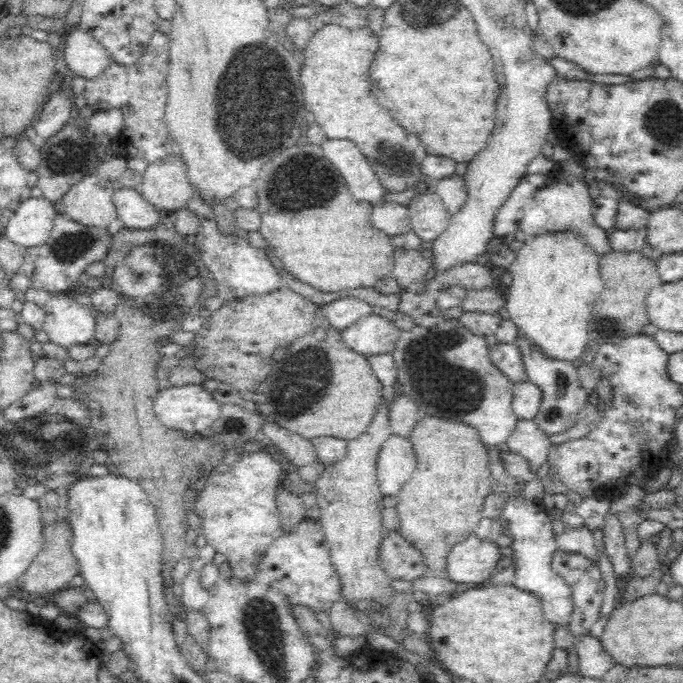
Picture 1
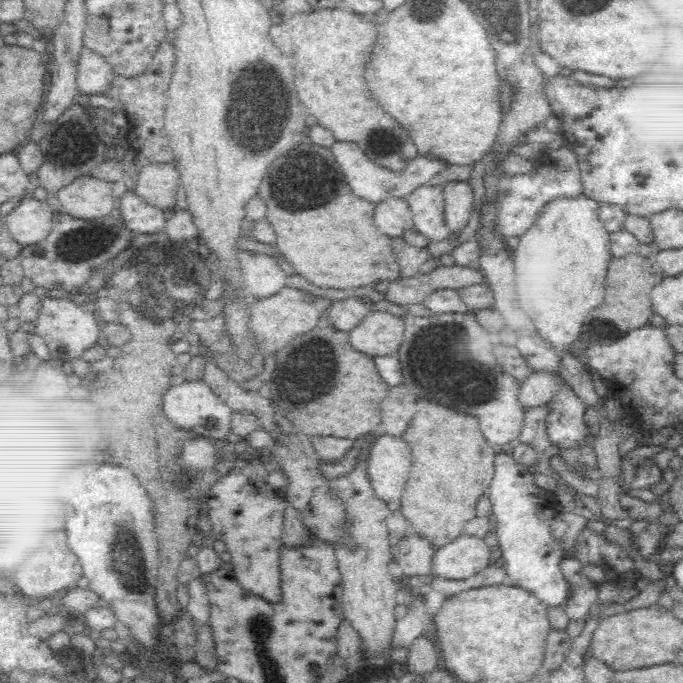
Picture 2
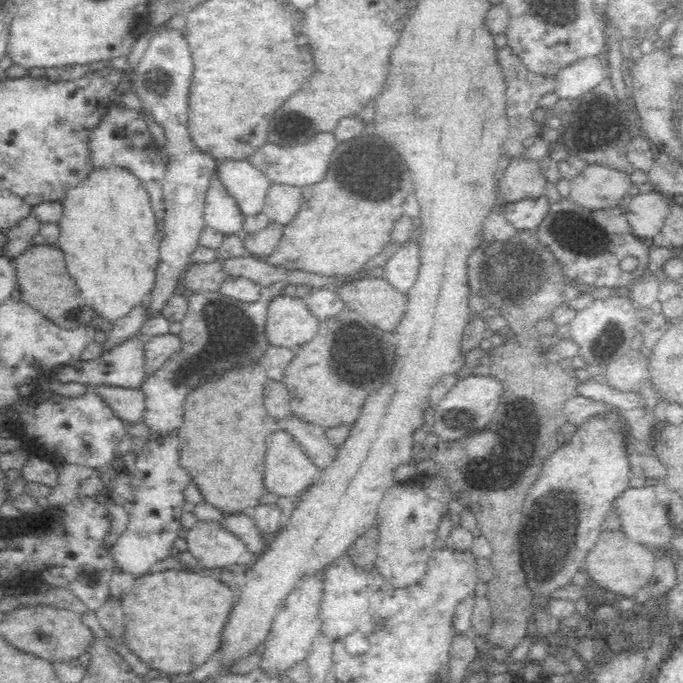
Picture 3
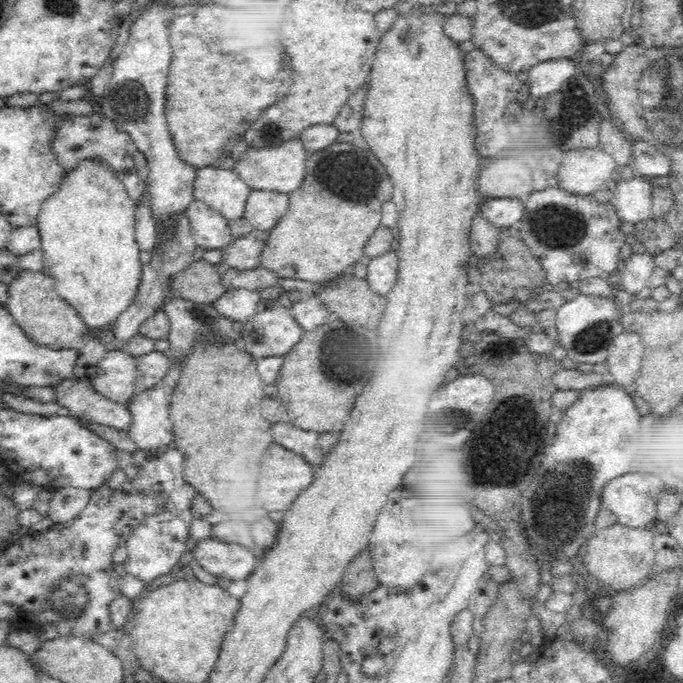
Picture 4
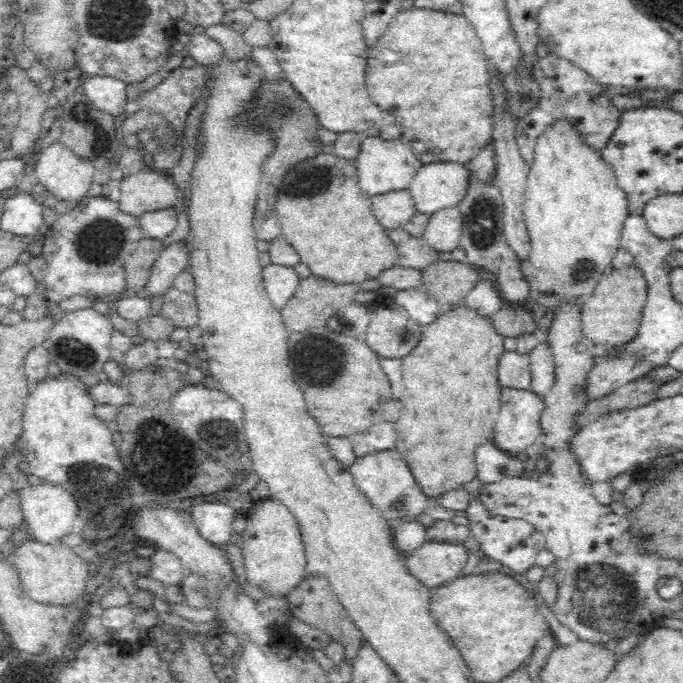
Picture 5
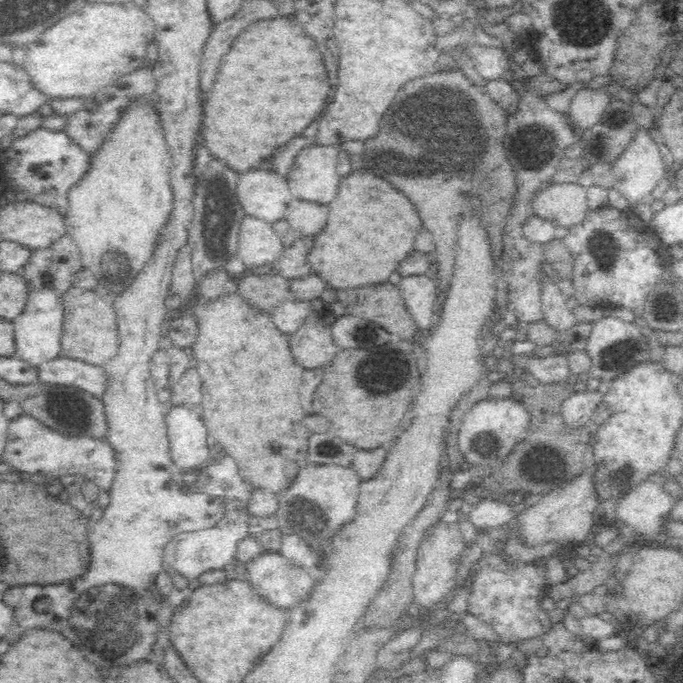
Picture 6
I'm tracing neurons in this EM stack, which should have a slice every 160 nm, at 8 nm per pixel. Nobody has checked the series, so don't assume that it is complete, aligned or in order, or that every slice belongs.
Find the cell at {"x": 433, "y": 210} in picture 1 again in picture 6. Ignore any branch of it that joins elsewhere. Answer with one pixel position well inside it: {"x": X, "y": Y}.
{"x": 265, "y": 195}

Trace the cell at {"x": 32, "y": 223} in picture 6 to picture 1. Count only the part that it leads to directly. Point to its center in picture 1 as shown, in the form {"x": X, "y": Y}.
{"x": 669, "y": 231}

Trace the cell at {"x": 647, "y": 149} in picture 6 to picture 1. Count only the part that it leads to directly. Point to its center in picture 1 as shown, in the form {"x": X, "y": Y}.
{"x": 91, "y": 203}

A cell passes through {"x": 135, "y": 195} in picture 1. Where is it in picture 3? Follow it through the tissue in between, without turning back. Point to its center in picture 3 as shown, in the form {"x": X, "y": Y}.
{"x": 527, "y": 215}

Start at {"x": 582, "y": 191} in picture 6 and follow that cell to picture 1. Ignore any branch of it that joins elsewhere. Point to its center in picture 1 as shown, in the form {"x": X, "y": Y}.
{"x": 164, "y": 184}

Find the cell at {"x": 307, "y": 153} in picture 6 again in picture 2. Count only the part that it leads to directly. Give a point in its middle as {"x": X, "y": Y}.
{"x": 371, "y": 182}

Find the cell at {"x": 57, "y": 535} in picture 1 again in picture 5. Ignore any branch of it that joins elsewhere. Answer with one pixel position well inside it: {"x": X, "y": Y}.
{"x": 50, "y": 574}

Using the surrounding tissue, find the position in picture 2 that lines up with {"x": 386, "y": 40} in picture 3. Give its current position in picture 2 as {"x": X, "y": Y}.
{"x": 291, "y": 49}

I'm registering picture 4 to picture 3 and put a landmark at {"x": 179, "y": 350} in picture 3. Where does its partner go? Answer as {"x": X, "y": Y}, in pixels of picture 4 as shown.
{"x": 170, "y": 365}

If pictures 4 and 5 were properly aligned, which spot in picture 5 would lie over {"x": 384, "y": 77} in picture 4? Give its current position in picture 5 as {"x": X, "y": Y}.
{"x": 267, "y": 84}

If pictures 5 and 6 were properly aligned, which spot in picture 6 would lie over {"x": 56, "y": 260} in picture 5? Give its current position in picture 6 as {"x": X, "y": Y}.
{"x": 646, "y": 265}

